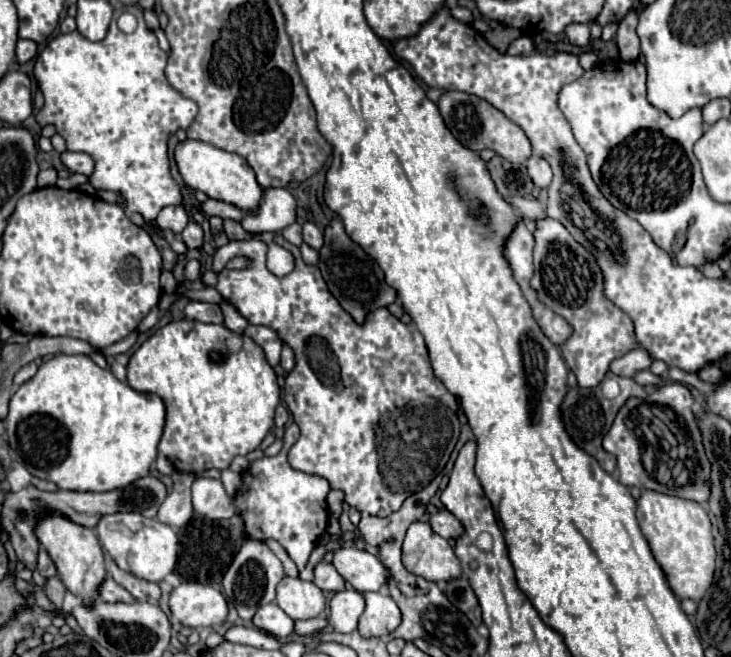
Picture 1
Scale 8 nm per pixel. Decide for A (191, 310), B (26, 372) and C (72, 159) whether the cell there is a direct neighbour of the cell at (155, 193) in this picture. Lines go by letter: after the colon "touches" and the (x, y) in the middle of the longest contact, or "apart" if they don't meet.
A: apart
B: apart
C: touches (87, 154)

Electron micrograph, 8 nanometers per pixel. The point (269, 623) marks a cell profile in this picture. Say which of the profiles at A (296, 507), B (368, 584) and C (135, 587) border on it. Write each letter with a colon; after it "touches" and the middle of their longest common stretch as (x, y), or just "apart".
A: apart
B: apart
C: apart

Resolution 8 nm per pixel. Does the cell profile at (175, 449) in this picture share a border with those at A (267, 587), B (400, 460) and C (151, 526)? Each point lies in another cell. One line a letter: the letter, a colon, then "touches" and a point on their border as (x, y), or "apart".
A: apart
B: touches (281, 392)
C: apart

